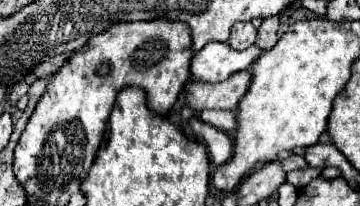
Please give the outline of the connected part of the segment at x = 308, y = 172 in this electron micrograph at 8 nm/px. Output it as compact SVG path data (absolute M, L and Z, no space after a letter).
M306 168L306 170L294 170L294 172L288 172L286 176L286 182L290 182L294 188L302 190L308 182L312 182L316 176L320 176L320 170L318 168Z

